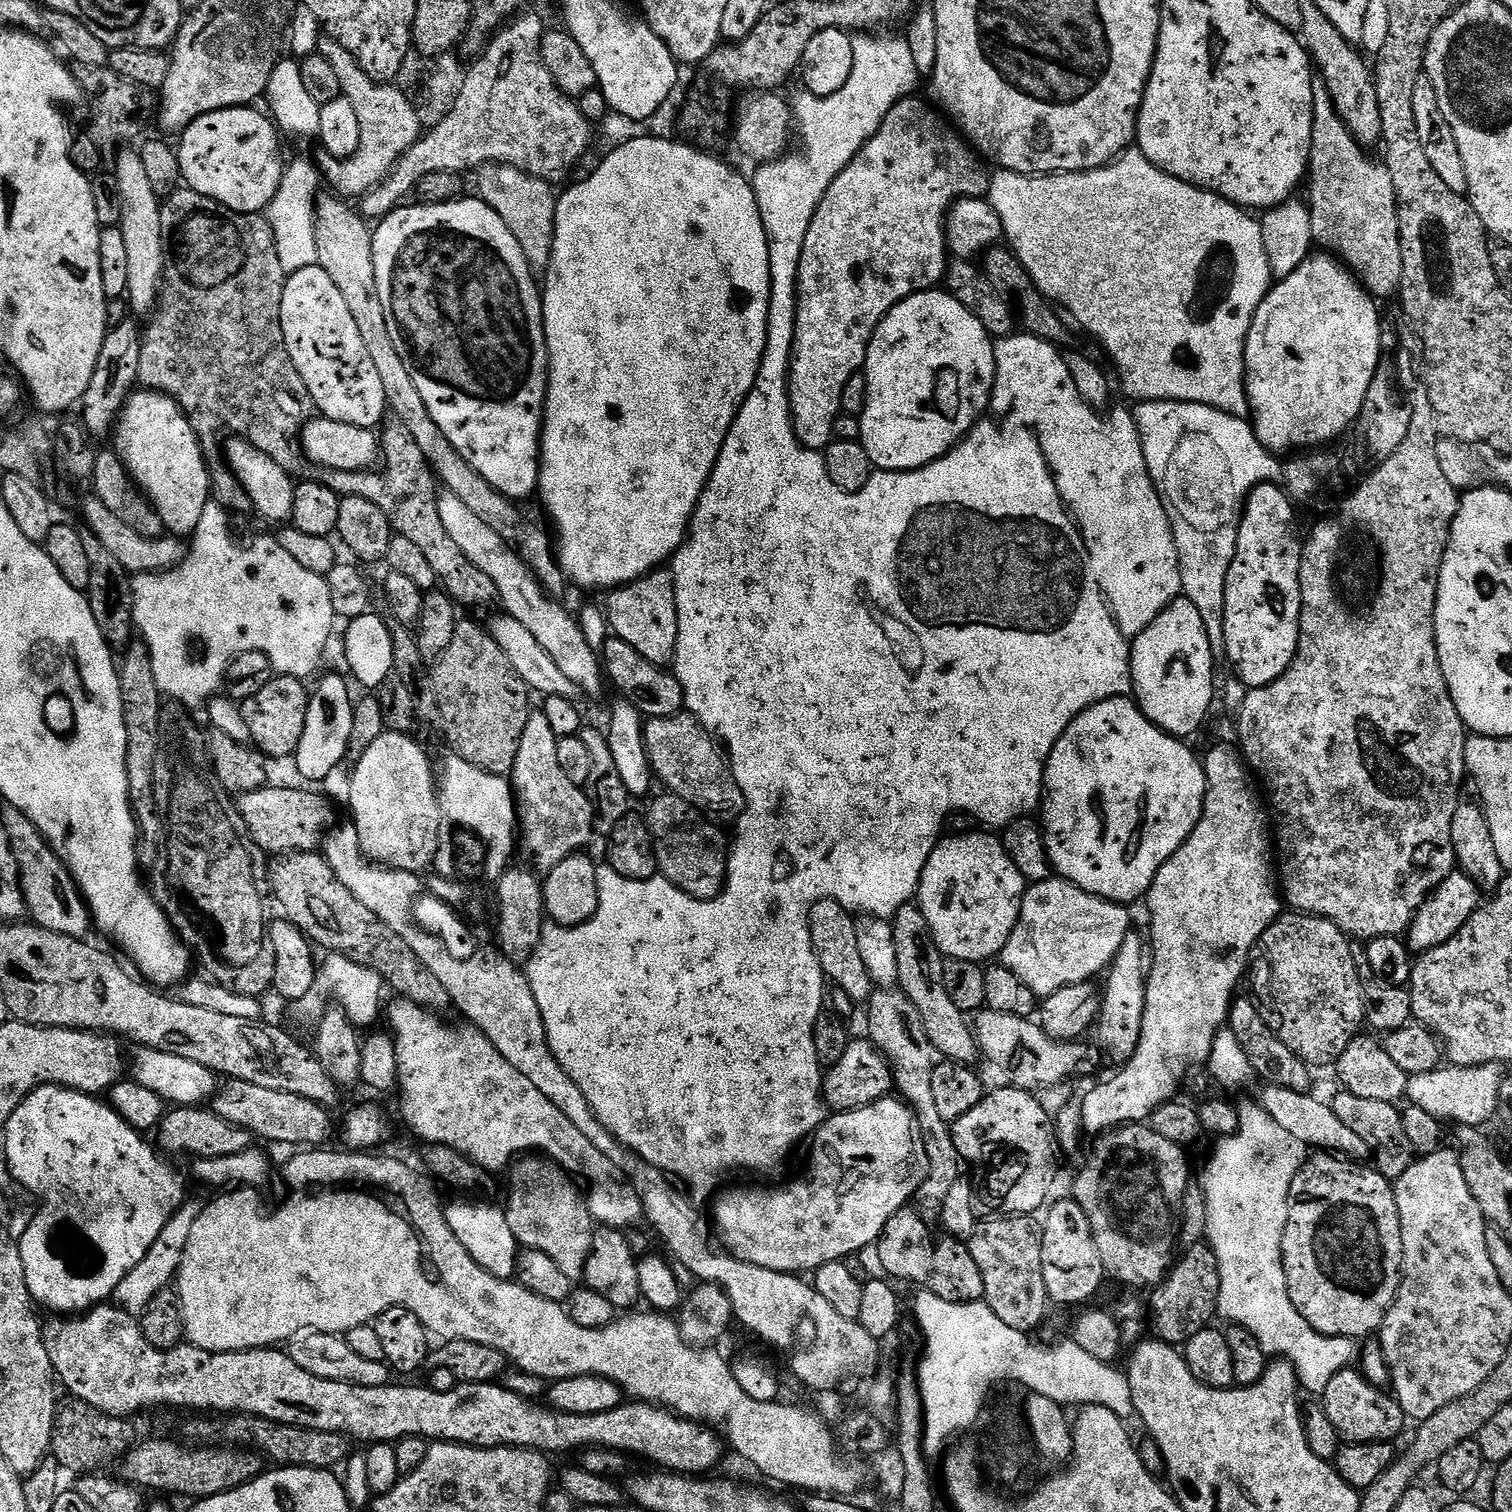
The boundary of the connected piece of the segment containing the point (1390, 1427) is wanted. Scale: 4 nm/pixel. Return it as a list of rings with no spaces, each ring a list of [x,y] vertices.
[[[1349,1366],[1334,1374],[1334,1378],[1330,1378],[1330,1386],[1326,1386],[1326,1390],[1322,1393],[1322,1407],[1326,1410],[1330,1422],[1334,1422],[1334,1430],[1338,1430],[1344,1444],[1369,1444],[1370,1442],[1383,1444],[1395,1441],[1395,1436],[1403,1430],[1404,1424],[1406,1425],[1402,1406],[1387,1391],[1379,1392],[1362,1373],[1355,1372],[1354,1369],[1355,1367]]]

